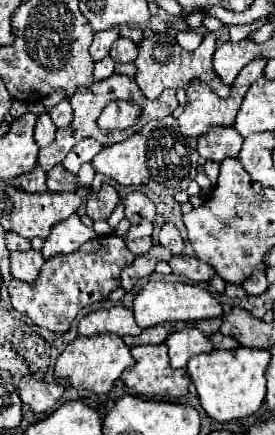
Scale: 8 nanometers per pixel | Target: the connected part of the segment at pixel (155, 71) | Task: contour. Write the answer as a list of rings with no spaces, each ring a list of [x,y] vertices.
[[[205,33],[203,43],[195,51],[185,51],[179,43],[167,45],[167,43],[153,43],[151,39],[143,39],[137,45],[137,51],[139,53],[135,59],[135,67],[137,67],[135,83],[141,87],[143,95],[149,99],[157,97],[167,87],[171,87],[171,89],[185,87],[191,79],[205,81],[221,97],[229,97],[229,93],[231,93],[231,87],[225,87],[225,83],[221,83],[221,79],[217,79],[217,73],[213,71],[213,65],[211,65],[211,59],[215,53],[215,33]]]

